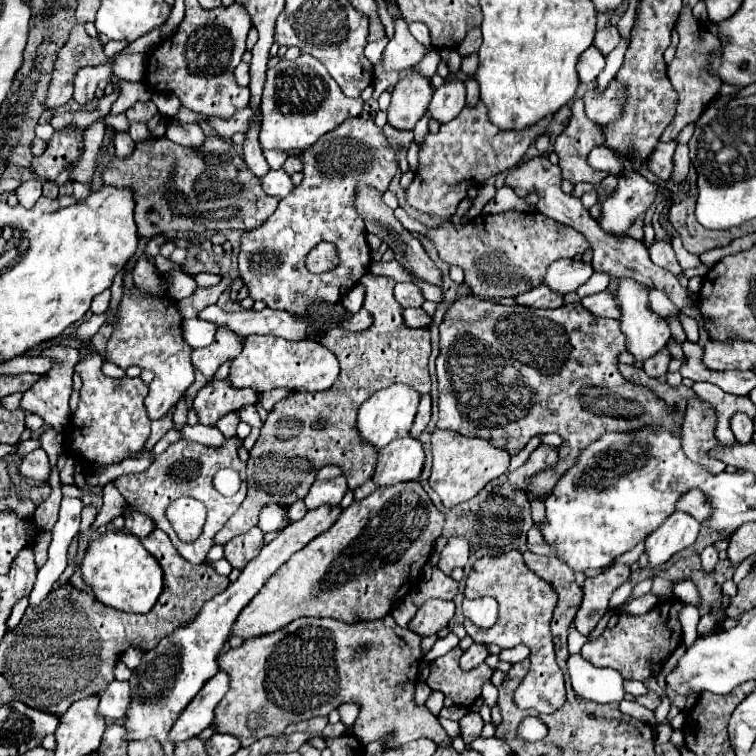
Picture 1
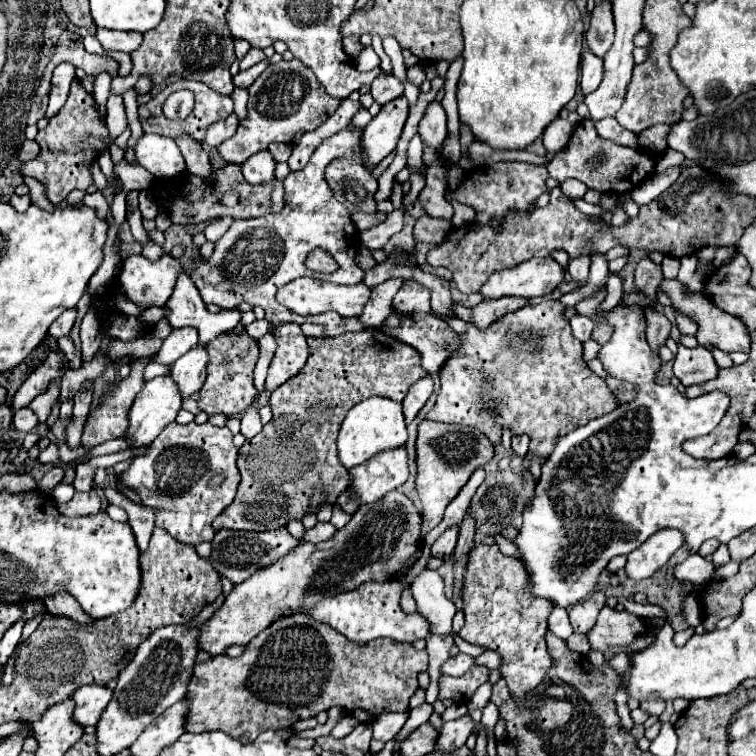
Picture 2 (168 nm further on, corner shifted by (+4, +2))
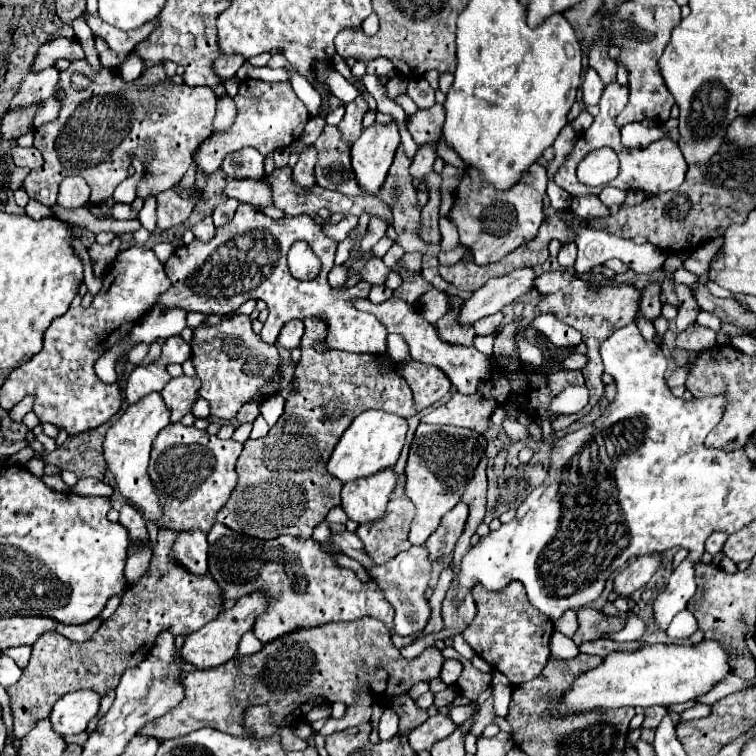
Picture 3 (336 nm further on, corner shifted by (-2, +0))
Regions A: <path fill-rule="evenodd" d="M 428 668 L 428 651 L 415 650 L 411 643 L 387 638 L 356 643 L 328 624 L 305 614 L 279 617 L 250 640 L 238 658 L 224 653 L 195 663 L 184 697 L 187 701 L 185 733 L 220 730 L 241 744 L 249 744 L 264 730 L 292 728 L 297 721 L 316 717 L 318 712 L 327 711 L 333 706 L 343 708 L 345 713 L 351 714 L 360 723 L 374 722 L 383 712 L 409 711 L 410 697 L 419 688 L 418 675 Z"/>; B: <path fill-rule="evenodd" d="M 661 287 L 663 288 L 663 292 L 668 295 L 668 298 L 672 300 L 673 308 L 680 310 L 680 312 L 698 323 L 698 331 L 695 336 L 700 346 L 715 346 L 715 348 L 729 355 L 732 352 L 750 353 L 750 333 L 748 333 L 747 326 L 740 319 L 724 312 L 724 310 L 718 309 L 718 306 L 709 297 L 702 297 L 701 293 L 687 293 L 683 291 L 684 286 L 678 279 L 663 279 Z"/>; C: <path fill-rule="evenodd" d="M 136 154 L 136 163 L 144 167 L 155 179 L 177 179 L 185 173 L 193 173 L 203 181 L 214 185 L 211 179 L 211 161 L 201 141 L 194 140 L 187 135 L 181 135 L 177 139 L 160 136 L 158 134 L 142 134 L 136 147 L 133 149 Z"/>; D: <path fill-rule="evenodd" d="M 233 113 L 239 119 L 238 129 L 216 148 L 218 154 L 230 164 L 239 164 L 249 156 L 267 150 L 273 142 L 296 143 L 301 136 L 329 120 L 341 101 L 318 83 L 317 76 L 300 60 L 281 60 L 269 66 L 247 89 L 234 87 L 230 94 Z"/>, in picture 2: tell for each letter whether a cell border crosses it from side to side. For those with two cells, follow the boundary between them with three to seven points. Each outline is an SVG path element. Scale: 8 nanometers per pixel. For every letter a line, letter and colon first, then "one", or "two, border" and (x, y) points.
A: one
B: one
C: two, border (175, 139), (175, 144), (181, 153), (187, 172)
D: two, border (247, 89), (246, 115), (239, 121)

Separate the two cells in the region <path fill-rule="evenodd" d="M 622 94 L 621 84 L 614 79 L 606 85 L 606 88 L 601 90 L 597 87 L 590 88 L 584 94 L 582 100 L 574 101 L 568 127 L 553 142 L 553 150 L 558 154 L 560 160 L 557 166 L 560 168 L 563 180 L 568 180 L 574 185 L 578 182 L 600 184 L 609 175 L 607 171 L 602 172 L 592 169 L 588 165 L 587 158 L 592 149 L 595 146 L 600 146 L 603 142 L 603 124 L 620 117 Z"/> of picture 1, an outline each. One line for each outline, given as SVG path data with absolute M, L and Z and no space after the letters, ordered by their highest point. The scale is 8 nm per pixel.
M616 79L601 90L590 88L583 97L586 117L600 125L616 120L621 113L622 94L622 86Z
M583 99L575 100L571 108L572 113L569 117L568 127L553 142L553 150L558 154L560 160L557 166L560 168L563 180L568 180L574 185L578 184L578 182L600 184L609 175L609 172L592 169L588 165L587 158L592 149L595 146L600 146L603 142L603 125L594 123L590 118L586 117Z

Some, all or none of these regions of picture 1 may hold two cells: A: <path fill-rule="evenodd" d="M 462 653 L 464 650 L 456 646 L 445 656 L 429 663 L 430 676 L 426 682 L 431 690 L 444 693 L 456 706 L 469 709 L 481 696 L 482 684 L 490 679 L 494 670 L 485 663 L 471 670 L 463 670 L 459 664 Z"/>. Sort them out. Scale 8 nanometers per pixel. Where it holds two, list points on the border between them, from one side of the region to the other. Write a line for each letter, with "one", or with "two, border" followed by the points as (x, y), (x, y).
A: one

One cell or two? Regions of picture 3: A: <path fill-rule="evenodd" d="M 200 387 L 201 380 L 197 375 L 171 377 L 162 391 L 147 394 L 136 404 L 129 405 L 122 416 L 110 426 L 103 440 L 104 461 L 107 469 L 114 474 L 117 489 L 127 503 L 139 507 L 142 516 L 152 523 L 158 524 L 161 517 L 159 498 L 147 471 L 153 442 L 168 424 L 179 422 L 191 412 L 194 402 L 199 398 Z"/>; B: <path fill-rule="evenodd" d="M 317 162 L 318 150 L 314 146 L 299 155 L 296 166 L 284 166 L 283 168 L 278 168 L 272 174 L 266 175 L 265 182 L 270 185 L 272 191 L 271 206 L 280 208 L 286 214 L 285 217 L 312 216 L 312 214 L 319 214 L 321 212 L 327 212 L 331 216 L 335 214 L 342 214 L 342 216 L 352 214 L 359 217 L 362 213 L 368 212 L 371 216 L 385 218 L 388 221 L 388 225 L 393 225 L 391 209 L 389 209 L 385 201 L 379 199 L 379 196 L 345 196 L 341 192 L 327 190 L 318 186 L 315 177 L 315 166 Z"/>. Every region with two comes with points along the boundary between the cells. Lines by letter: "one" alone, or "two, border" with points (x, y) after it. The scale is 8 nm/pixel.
A: two, border (161, 391), (161, 396), (170, 410), (169, 420), (171, 422)
B: two, border (293, 167), (292, 179), (298, 185), (305, 188), (317, 185)

